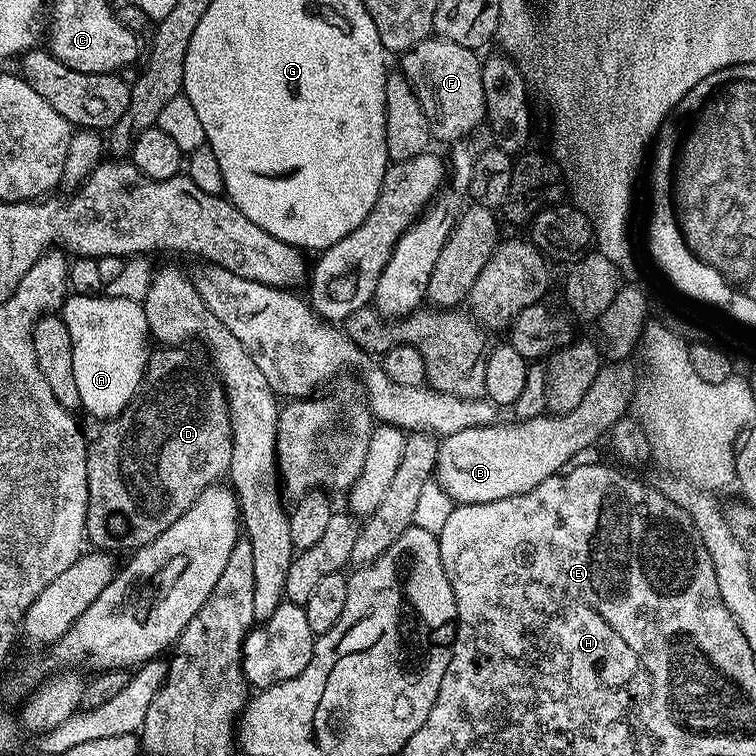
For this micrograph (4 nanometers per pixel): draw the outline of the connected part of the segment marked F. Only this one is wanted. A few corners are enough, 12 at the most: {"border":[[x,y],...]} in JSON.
{"border":[[439,38],[403,53],[399,71],[433,141],[485,123],[473,49]]}

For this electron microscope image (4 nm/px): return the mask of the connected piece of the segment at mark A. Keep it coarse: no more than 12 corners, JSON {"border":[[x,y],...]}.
{"border":[[69,295],[80,408],[99,422],[135,398],[150,355],[143,303]]}

